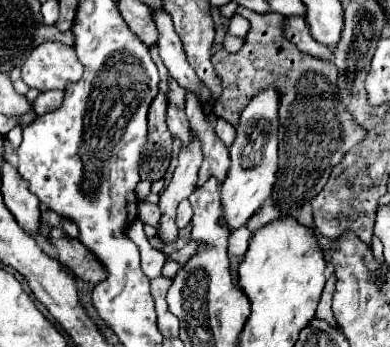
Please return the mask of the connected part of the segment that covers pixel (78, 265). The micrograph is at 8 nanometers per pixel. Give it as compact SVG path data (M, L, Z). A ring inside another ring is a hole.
M55 227L49 233L49 241L57 247L59 261L71 269L79 279L89 283L99 283L107 277L107 271L99 263L99 259L79 241L65 235L63 229Z

